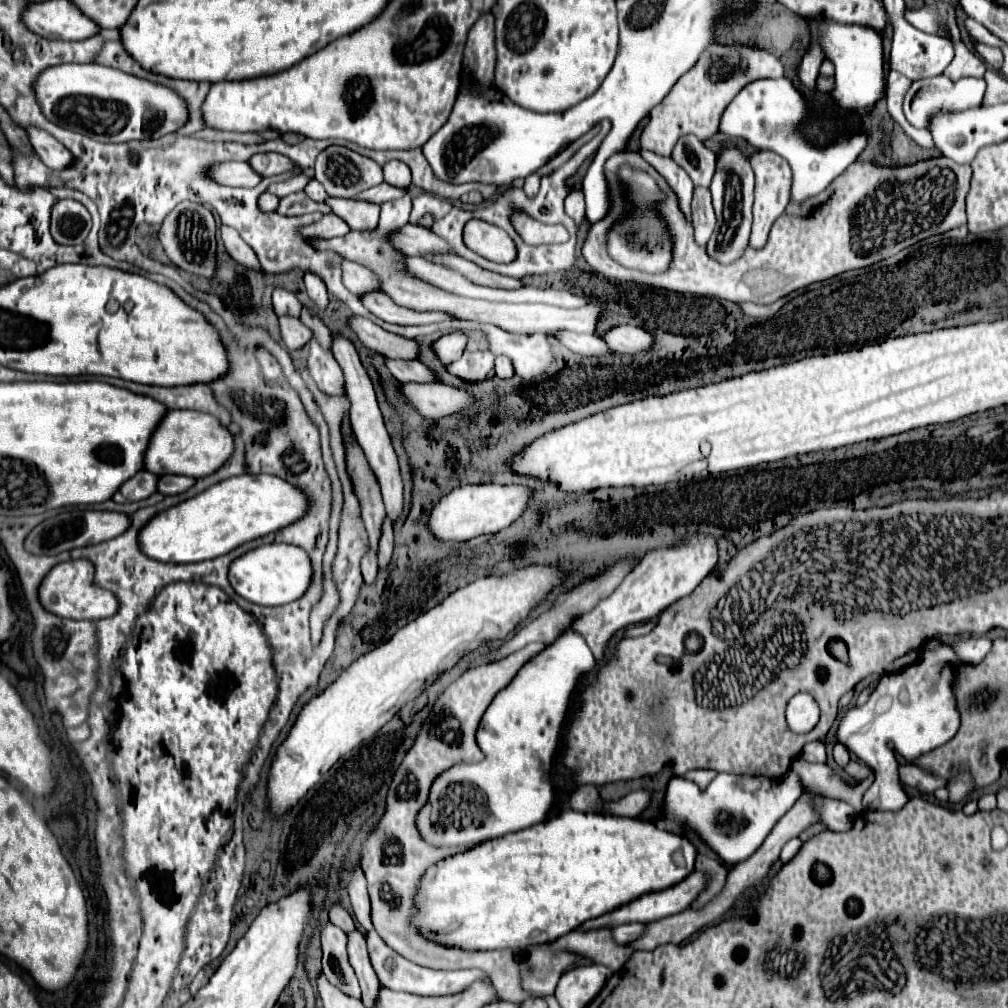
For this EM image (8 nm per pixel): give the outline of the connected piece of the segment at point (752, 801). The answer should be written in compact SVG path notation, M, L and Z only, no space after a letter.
M792 770L778 782L766 780L764 776L752 778L718 774L716 780L706 786L706 790L700 790L692 780L672 776L656 824L680 836L684 836L686 830L698 834L698 838L710 850L714 850L724 864L734 866L758 850L774 824L792 808L800 794L800 778Z

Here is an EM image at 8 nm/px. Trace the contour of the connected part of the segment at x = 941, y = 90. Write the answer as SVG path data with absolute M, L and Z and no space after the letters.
M940 74L940 76L934 76L934 78L924 78L924 80L918 80L914 82L906 96L904 96L904 114L906 114L906 120L916 126L916 128L926 128L928 124L928 116L934 112L934 110L948 110L948 112L956 112L956 110L966 110L966 108L974 108L974 106L980 106L982 104L982 98L984 98L984 90L986 90L986 82L984 78L974 78L974 76L966 76L966 78L960 78L960 80L950 80L948 76Z

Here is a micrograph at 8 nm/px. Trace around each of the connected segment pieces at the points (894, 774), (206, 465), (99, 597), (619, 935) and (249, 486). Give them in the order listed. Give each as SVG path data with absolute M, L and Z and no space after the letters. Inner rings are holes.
M946 644L935 651L922 650L916 660L882 676L880 686L872 698L864 706L850 708L838 726L838 742L876 772L862 800L866 810L900 810L908 802L899 778L899 763L894 750L911 763L932 748L948 742L960 726L954 694L950 690L954 668L960 664L960 660ZM890 740L894 750L888 748Z
M168 410L148 440L148 448L144 452L144 468L158 476L174 472L202 478L216 472L230 458L232 450L232 434L220 426L214 416L196 410Z
M68 560L54 566L42 580L38 596L42 600L42 608L54 612L56 616L64 616L70 620L98 620L108 618L118 610L118 600L108 590L94 586L94 566L90 560Z
M622 924L612 930L612 936L614 936L616 944L628 944L628 942L640 938L642 930L644 930L642 924Z
M242 474L222 480L204 492L188 498L160 514L156 514L138 534L140 550L158 562L190 564L212 560L240 544L260 538L268 532L302 518L306 512L306 496L288 482L270 474Z

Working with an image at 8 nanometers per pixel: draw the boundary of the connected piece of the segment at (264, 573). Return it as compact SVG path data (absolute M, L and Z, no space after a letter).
M278 542L258 546L242 554L230 564L230 572L228 572L228 580L232 588L244 600L260 606L282 606L298 600L306 592L310 584L310 576L312 576L312 566L308 554L298 546L278 544Z

